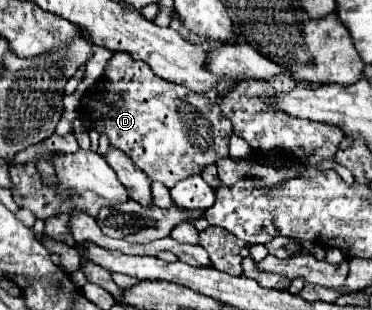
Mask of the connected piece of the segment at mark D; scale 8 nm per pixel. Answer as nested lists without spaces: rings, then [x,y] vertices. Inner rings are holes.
[[[116,52],[110,58],[102,80],[82,98],[86,100],[86,106],[82,102],[82,114],[98,132],[106,134],[114,146],[120,146],[120,150],[124,150],[134,160],[134,164],[148,174],[148,178],[172,188],[176,182],[198,174],[208,162],[216,162],[228,156],[228,138],[232,134],[232,124],[220,116],[220,108],[218,104],[214,104],[214,88],[206,94],[194,94],[180,84],[158,78],[144,60],[134,60],[126,52]]]

